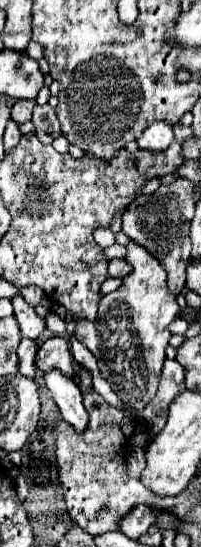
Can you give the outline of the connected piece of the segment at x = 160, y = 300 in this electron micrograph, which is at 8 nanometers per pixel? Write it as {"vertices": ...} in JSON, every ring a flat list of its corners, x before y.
{"vertices":[[130,241,126,245,126,263,132,265,132,271,122,277,122,285,110,295,102,295,96,319,78,321,74,333,98,359,100,375,112,385,114,393,126,405,140,409,156,393,160,369,166,359,164,349,172,335,168,325,180,317,182,309,176,295,168,289,162,263,146,247]]}

